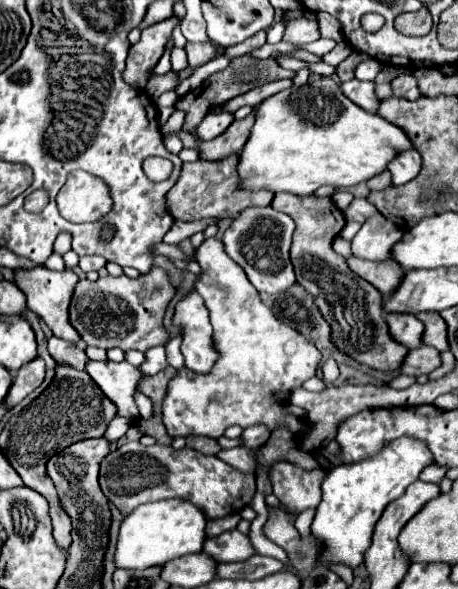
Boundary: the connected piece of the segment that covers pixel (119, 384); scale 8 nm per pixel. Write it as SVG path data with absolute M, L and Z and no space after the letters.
M88 360L86 372L100 386L100 390L116 404L118 416L124 416L124 418L138 416L138 408L134 404L132 394L136 390L136 382L142 378L142 374L136 370L136 366L132 366L128 362Z

